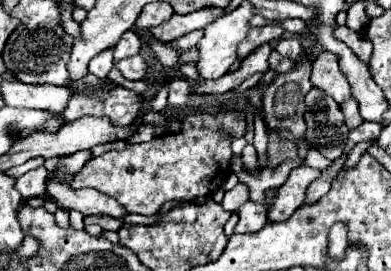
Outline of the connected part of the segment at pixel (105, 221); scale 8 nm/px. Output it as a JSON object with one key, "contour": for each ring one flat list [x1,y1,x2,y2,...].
{"contour":[[86,216,84,224,98,224,102,230,118,230,122,226,122,222,108,216]]}

